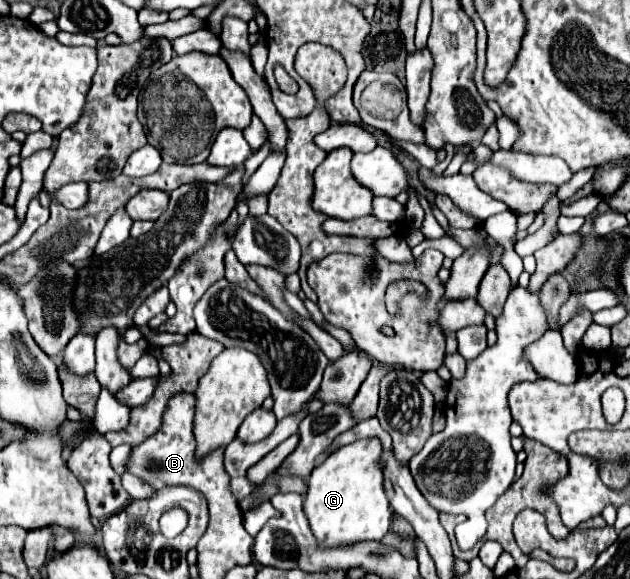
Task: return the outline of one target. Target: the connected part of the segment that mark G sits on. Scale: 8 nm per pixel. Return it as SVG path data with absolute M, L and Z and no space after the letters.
M363 438L341 446L323 464L313 468L307 486L303 508L313 534L323 546L381 540L389 532L393 510L383 488L381 440Z

